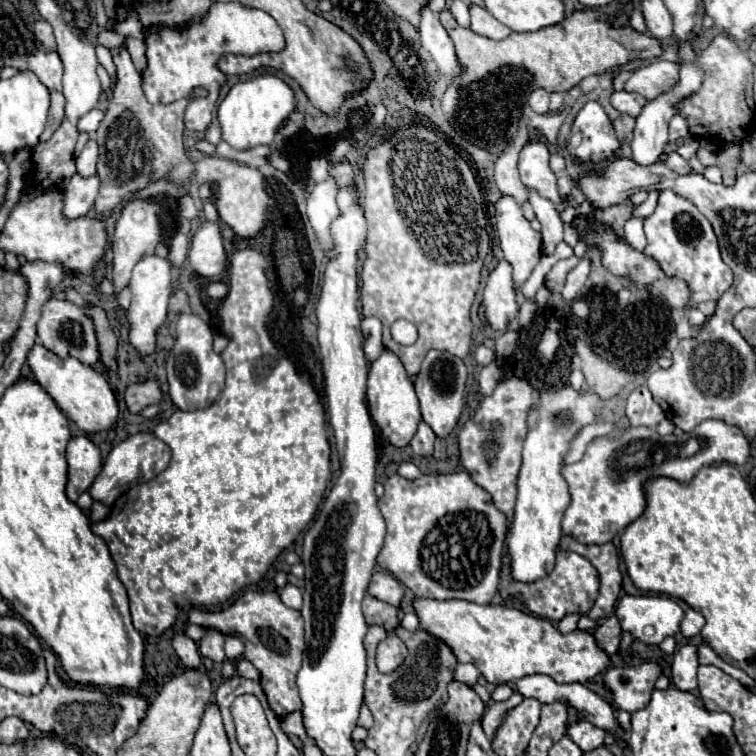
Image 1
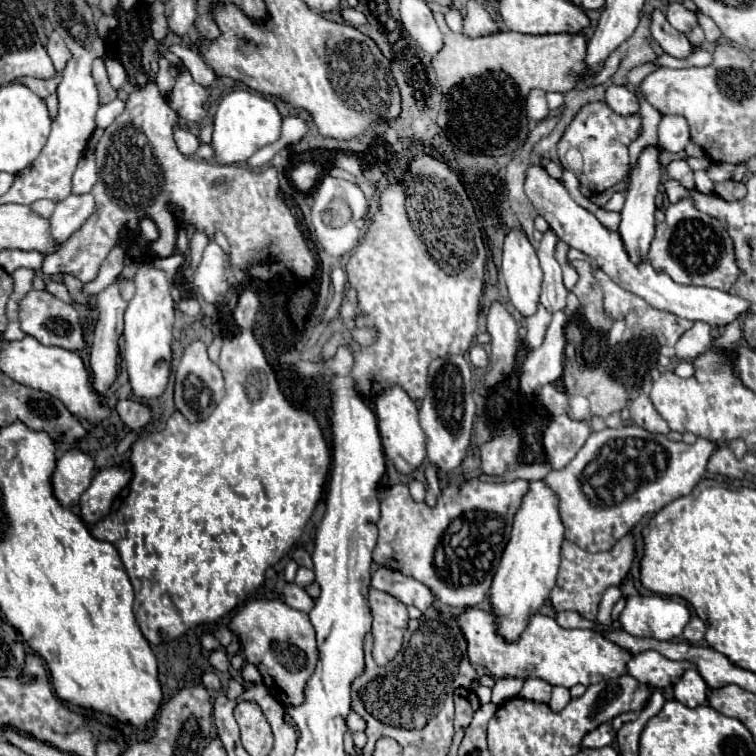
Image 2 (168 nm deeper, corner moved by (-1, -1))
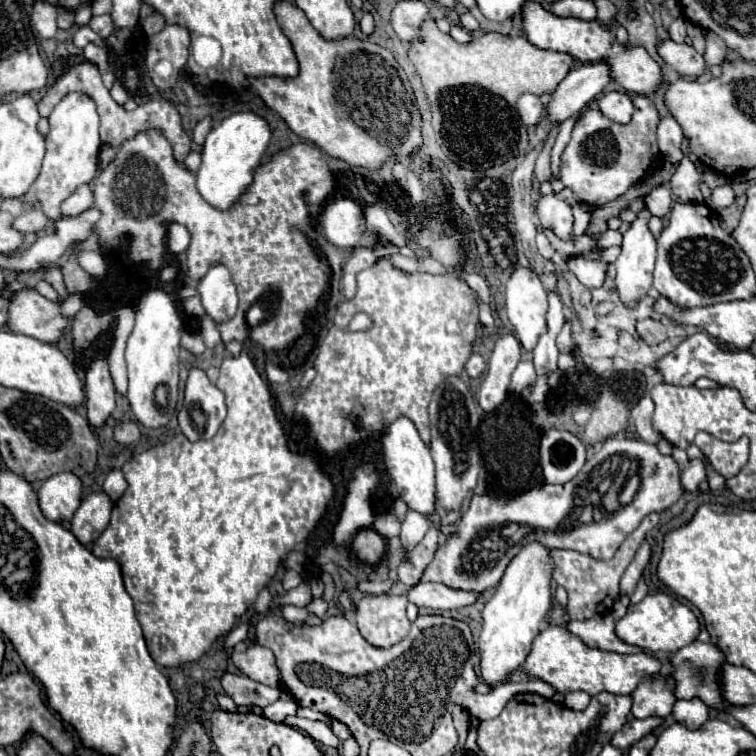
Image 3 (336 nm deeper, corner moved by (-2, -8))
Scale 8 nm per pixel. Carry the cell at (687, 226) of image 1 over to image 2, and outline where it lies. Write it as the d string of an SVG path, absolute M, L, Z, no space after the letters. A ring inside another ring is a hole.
M681 199L667 205L665 221L655 225L649 259L653 267L663 269L675 283L681 285L703 285L729 291L739 277L739 267L733 257L733 243L725 227L721 227L721 223L711 215L697 211L691 199Z

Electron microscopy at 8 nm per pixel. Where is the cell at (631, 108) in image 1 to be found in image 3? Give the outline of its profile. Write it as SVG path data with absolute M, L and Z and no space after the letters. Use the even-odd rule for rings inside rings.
M606 92L598 100L598 110L610 120L626 124L632 118L634 106L632 106L632 100L628 98L626 92Z

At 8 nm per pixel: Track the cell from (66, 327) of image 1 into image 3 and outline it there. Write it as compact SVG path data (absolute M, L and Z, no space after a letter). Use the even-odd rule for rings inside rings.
M22 288L12 294L6 326L24 336L42 342L58 342L68 320L60 314L60 304L46 300L34 288Z

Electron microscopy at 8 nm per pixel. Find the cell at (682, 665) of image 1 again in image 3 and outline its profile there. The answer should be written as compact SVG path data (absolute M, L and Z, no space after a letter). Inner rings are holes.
M678 700L674 704L674 722L684 724L690 730L698 730L708 720L708 708L702 700Z

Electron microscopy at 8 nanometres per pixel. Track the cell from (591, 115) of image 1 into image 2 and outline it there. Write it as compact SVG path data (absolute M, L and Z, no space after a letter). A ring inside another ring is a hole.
M589 103L585 105L567 131L563 133L559 141L559 161L563 169L571 171L577 175L579 183L593 191L593 193L603 193L609 187L617 185L623 181L623 177L629 171L629 141L635 139L641 131L641 117L631 115L631 117L621 117L613 113L607 103Z

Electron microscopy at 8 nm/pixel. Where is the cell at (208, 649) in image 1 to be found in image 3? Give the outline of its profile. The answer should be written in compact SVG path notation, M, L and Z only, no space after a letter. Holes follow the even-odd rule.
M226 672L222 676L222 688L238 706L264 708L278 700L278 688L270 688L260 682L254 682L252 678L246 678L244 674Z

